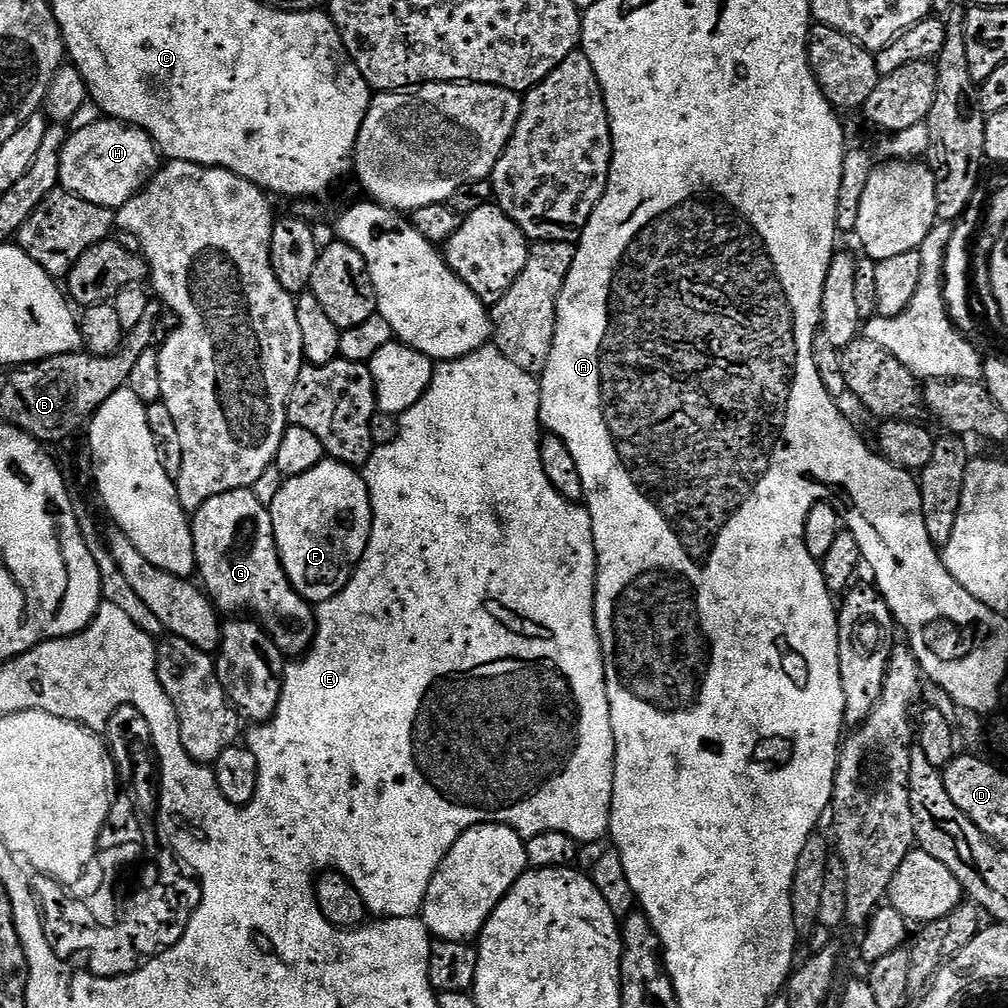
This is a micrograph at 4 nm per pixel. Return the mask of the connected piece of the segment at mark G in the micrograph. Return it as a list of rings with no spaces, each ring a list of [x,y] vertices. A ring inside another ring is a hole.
[[[235,488],[202,502],[202,506],[191,513],[196,572],[203,591],[221,613],[247,613],[264,629],[271,647],[273,644],[288,658],[296,658],[312,646],[316,614],[313,605],[292,589],[276,554],[272,513],[265,505],[264,508],[260,505],[254,493],[246,488]]]

